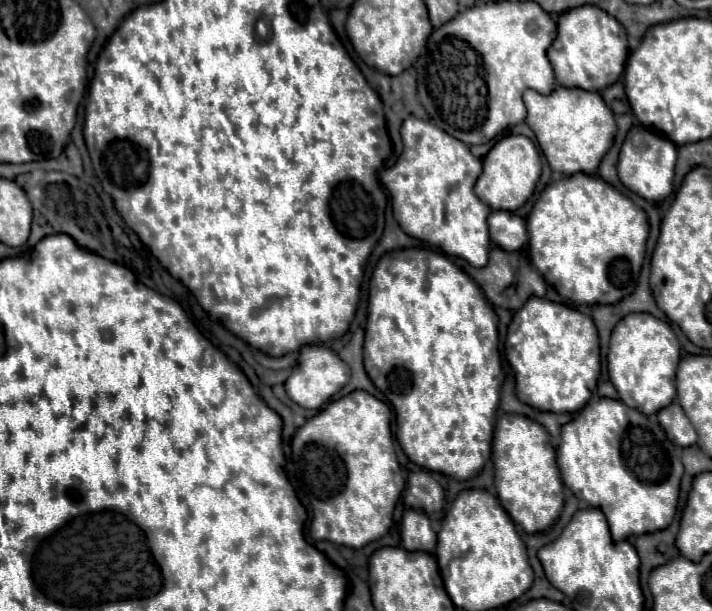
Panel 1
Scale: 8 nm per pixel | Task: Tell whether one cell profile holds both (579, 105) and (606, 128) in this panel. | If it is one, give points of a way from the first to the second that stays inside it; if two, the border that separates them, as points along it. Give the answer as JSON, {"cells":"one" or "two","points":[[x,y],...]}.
{"cells":"one","points":[[609,123]]}

